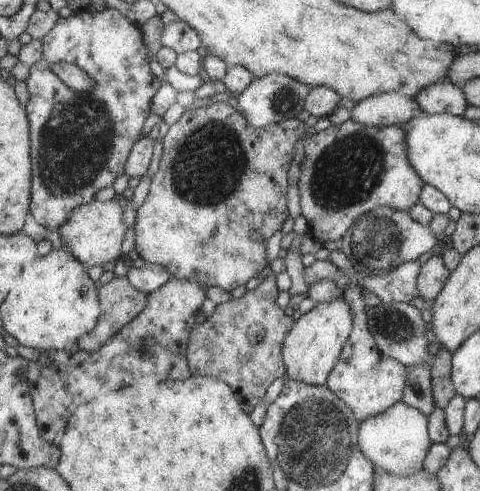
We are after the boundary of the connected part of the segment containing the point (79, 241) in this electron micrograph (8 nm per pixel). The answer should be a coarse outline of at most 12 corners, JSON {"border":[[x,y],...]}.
{"border":[[116,198],[72,210],[56,231],[89,267],[118,259]]}

